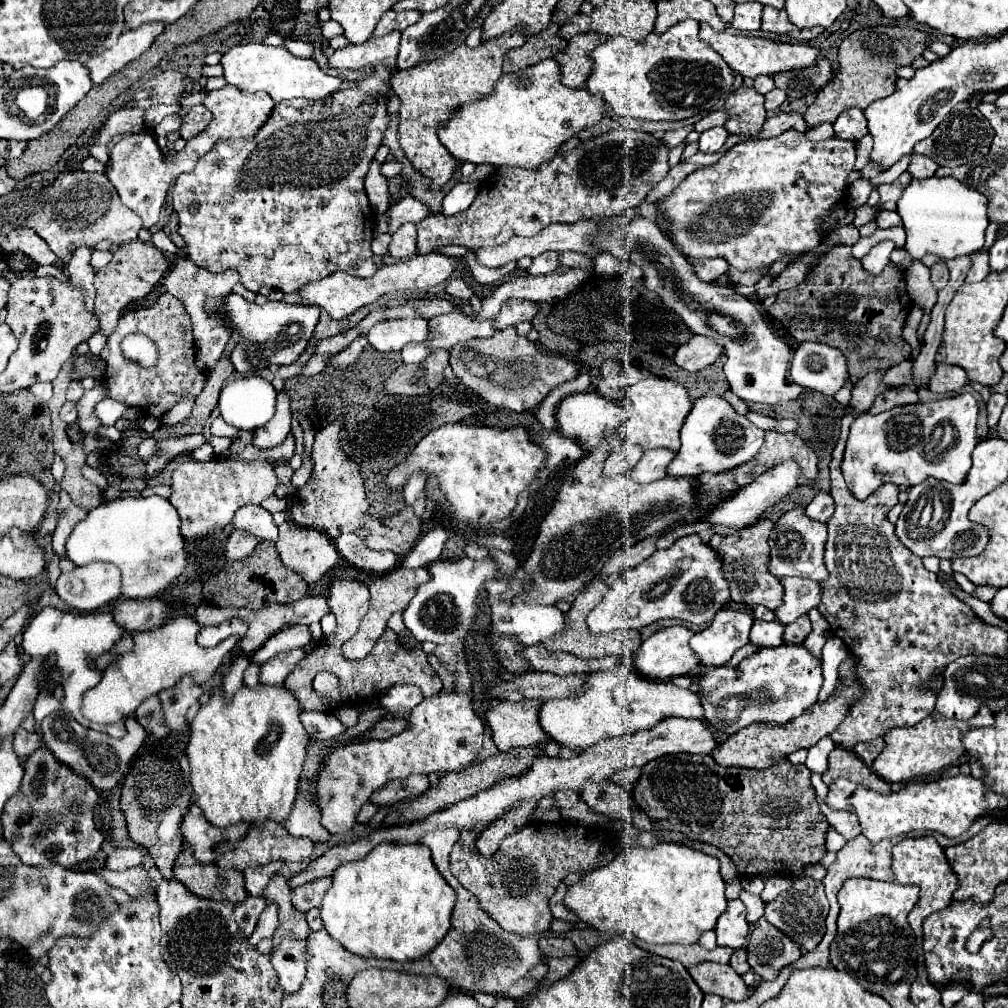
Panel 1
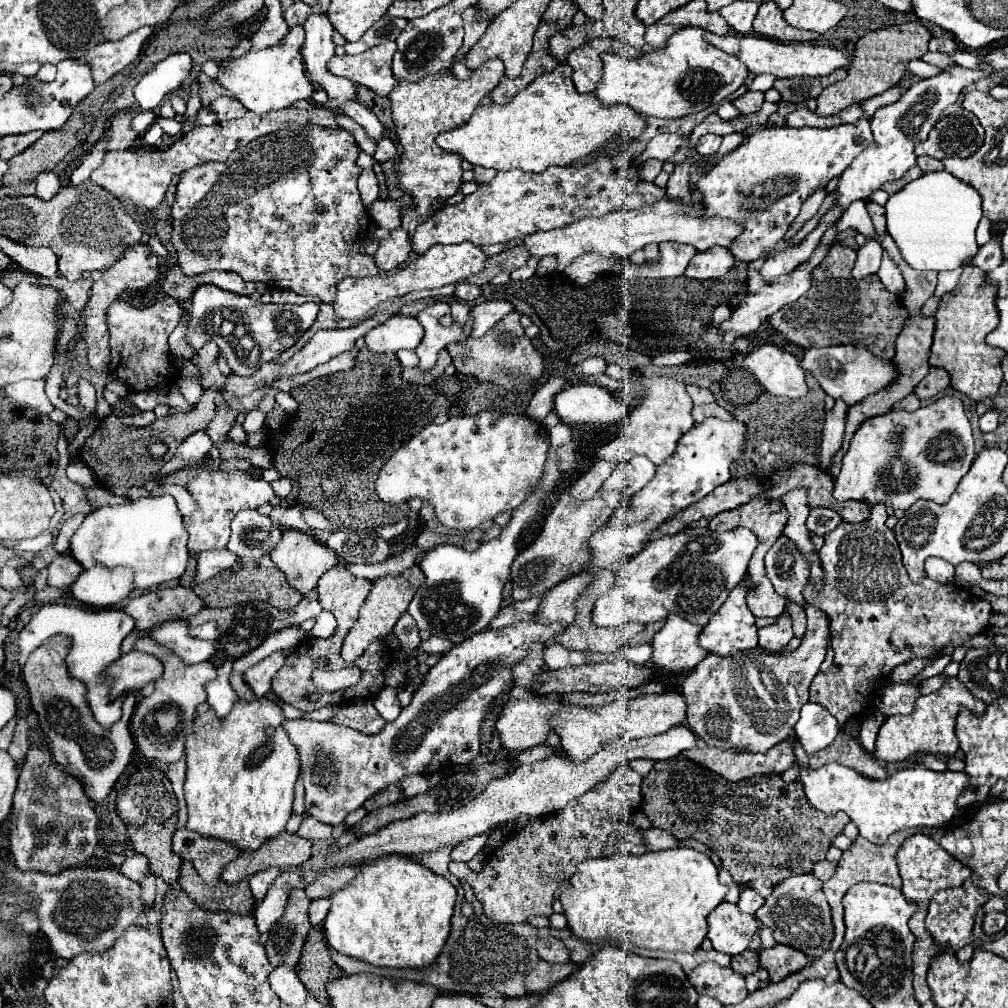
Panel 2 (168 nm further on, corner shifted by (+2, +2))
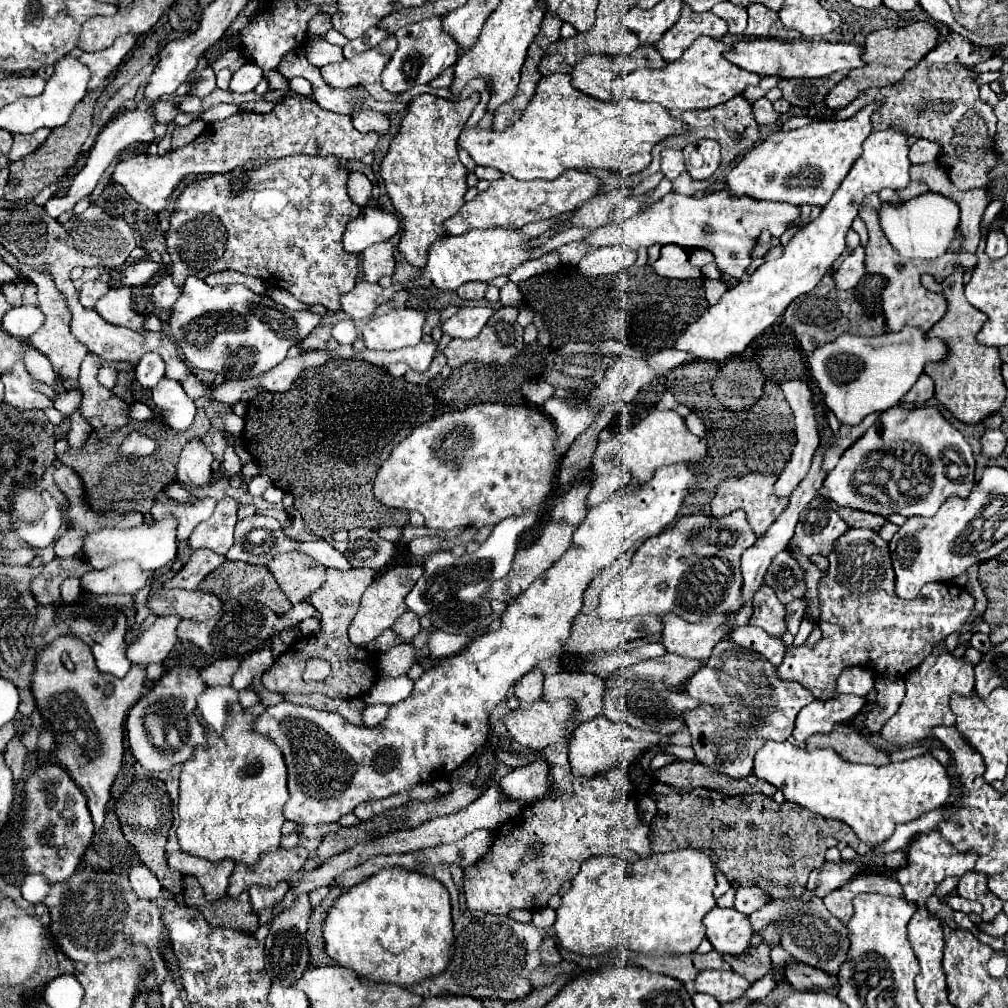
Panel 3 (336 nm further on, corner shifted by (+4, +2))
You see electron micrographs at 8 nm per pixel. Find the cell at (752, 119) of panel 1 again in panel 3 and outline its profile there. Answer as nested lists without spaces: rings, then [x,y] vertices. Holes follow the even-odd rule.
[[[760,98],[752,104],[752,116],[756,118],[758,124],[772,124],[778,118],[778,112],[774,112],[772,104],[766,98]]]

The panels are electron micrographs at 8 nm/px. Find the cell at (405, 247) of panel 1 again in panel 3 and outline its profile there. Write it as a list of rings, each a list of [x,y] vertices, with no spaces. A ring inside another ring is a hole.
[[[380,242],[370,246],[362,254],[362,276],[368,282],[378,282],[382,276],[390,276],[396,266],[396,248],[392,242]]]

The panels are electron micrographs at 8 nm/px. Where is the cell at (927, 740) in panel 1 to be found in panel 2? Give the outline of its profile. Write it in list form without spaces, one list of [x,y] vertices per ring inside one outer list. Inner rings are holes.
[[[956,676],[946,678],[946,682],[942,684],[940,690],[936,690],[928,696],[920,696],[914,702],[912,714],[886,718],[886,722],[880,726],[880,732],[878,732],[874,756],[884,764],[902,762],[908,756],[918,754],[918,752],[936,754],[936,756],[940,756],[940,754],[954,756],[958,750],[958,738],[954,734],[954,724],[956,724],[956,716],[958,716],[960,706],[966,706],[974,714],[982,714],[982,710],[986,708],[986,704],[982,700],[974,698],[970,694],[970,690],[966,686],[962,686],[962,682]]]

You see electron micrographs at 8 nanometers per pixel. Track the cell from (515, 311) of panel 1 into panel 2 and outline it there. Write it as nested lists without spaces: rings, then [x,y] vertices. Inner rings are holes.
[[[488,300],[488,302],[476,304],[470,310],[470,316],[472,316],[470,338],[484,336],[498,320],[502,320],[512,310],[514,308],[510,308],[510,302],[506,302],[506,300]]]

